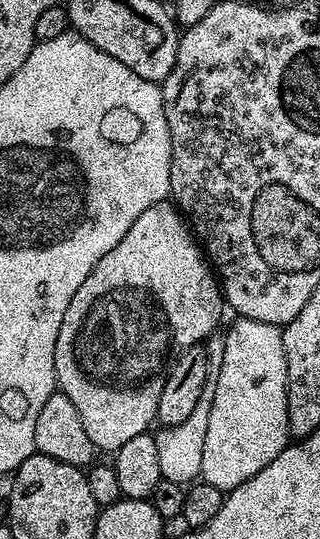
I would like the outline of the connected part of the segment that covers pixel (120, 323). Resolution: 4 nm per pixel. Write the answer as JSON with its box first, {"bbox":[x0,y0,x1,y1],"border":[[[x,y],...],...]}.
{"bbox":[55,201,225,452],"border":[[[170,201],[158,202],[153,204],[153,208],[145,208],[145,212],[141,212],[141,216],[133,220],[133,228],[129,228],[129,232],[121,236],[121,244],[105,252],[105,256],[97,260],[93,272],[85,276],[85,284],[81,284],[81,288],[77,288],[77,292],[73,295],[73,300],[69,300],[69,308],[65,308],[65,320],[61,320],[61,332],[57,332],[55,380],[61,393],[69,396],[69,400],[73,400],[73,408],[77,408],[77,416],[81,416],[81,424],[85,424],[85,432],[89,435],[89,440],[93,440],[96,451],[114,452],[121,448],[121,444],[133,440],[133,436],[148,433],[152,429],[151,422],[153,426],[156,421],[157,404],[165,388],[169,363],[173,355],[186,350],[189,346],[206,343],[207,339],[220,329],[219,321],[223,318],[223,310],[225,311],[225,299],[218,277],[182,213]]]}

